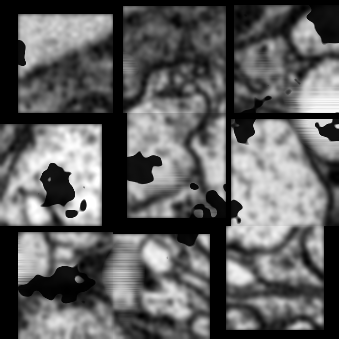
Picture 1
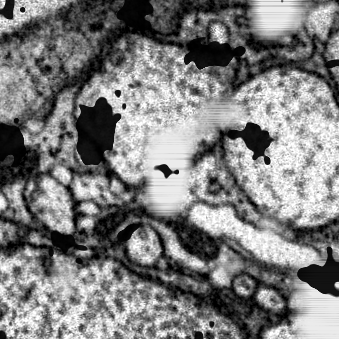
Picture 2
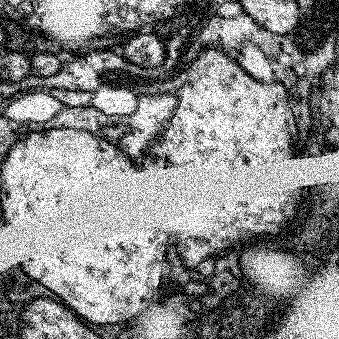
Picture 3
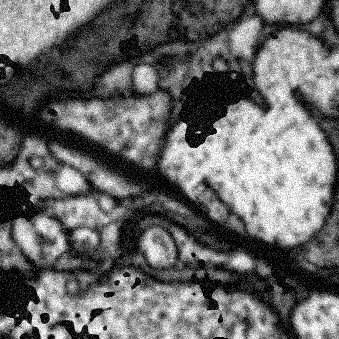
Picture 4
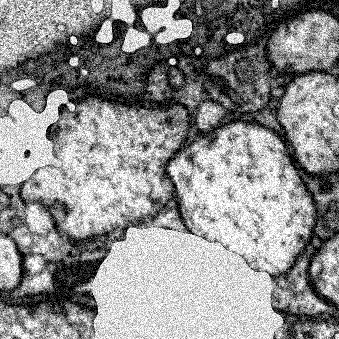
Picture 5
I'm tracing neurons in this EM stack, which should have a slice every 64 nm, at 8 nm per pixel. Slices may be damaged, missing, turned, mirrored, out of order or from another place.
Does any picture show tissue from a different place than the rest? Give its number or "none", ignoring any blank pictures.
none

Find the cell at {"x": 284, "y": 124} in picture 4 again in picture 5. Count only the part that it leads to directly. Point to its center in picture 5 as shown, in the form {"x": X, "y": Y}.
{"x": 238, "y": 191}

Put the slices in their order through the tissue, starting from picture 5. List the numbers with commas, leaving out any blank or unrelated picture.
5, 1, 3, 2, 4

